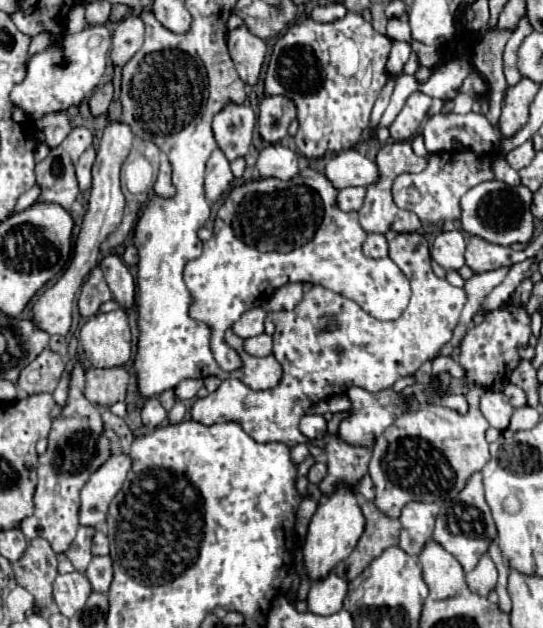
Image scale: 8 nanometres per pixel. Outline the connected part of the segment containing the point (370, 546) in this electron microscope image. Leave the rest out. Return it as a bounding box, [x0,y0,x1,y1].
[335,501,401,581]

